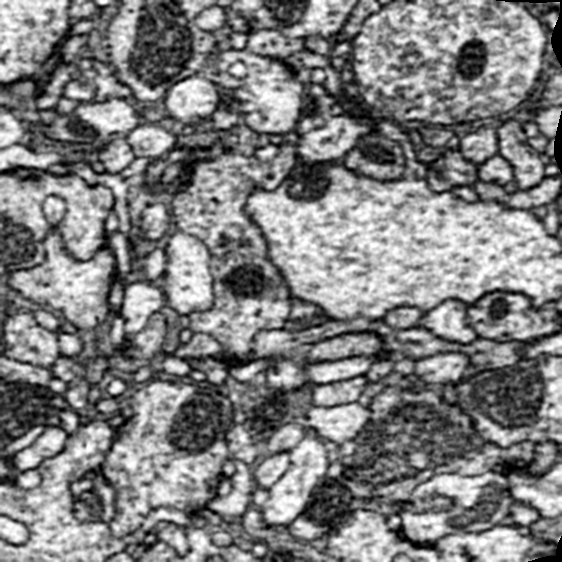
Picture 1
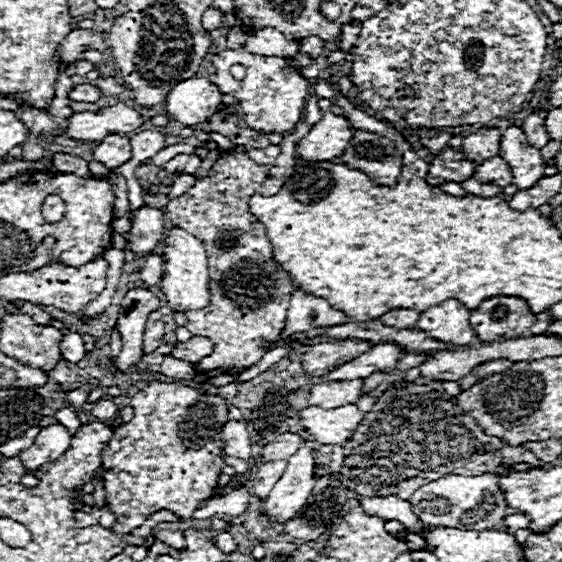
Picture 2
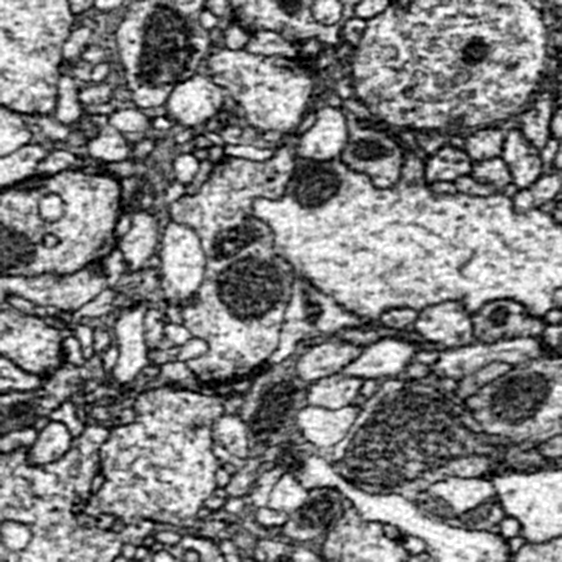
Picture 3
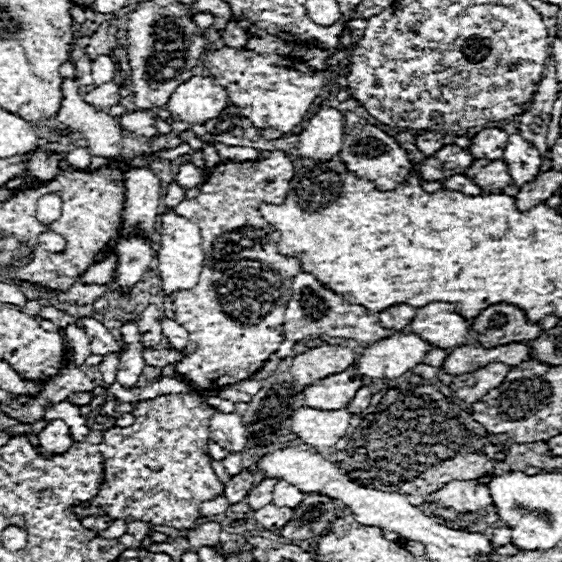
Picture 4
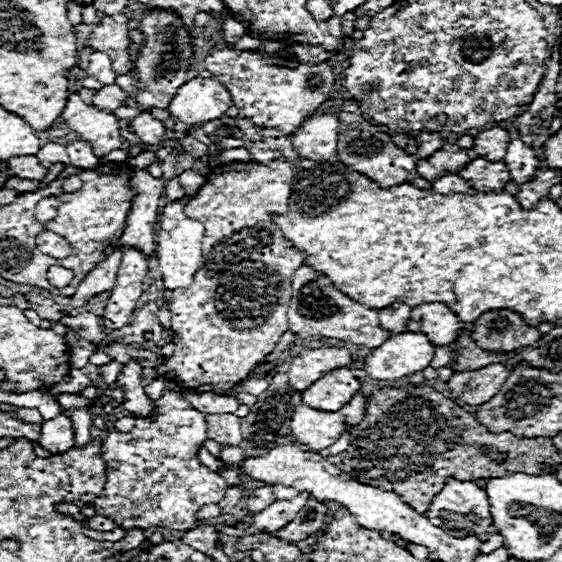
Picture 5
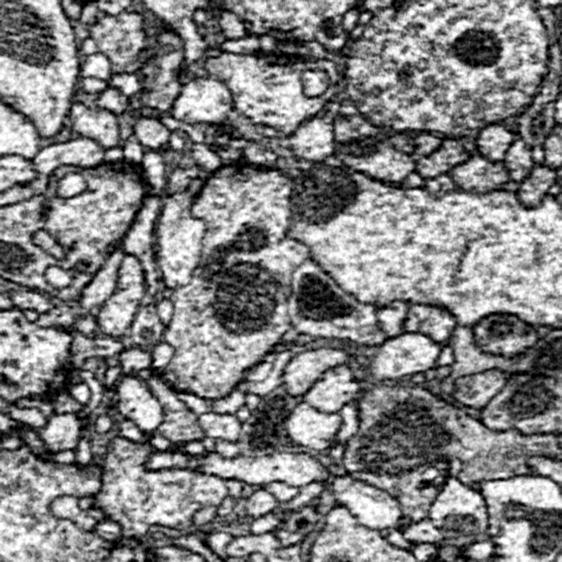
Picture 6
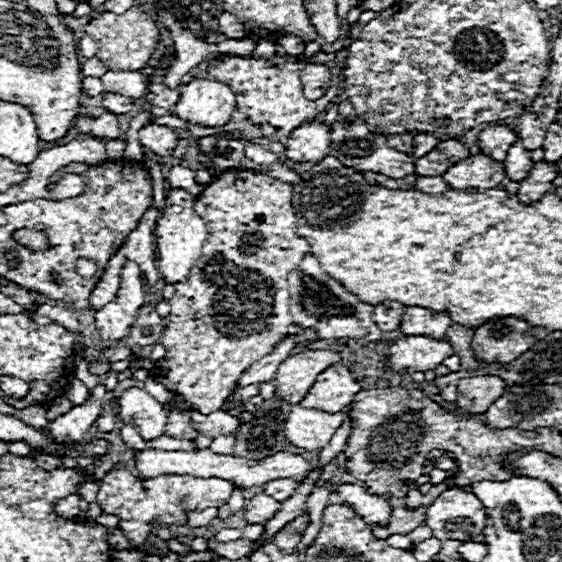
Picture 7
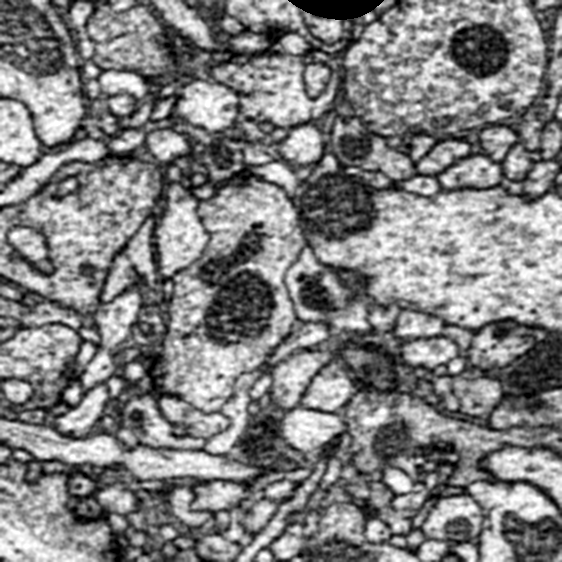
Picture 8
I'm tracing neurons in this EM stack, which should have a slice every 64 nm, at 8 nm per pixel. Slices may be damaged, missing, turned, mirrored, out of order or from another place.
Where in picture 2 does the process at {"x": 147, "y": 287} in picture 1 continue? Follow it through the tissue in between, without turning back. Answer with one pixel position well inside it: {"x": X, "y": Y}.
{"x": 137, "y": 305}

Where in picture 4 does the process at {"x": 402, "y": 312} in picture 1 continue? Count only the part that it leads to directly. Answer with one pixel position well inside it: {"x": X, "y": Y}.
{"x": 397, "y": 318}

